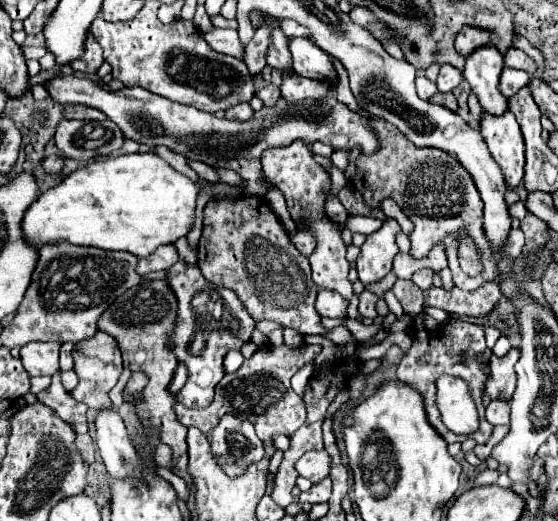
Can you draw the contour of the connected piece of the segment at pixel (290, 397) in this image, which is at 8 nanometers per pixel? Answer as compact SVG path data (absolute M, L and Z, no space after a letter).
M318 345L260 347L248 361L244 361L244 365L236 373L224 375L224 379L216 385L216 397L210 407L186 409L182 403L176 403L174 405L176 419L184 427L196 427L204 435L208 435L216 427L220 417L230 413L230 415L248 419L254 425L256 435L262 441L270 441L274 433L292 435L304 423L306 407L304 407L300 395L296 395L292 391L290 379L300 367L304 367L308 361L312 361L320 351L322 351L322 347L318 347Z

